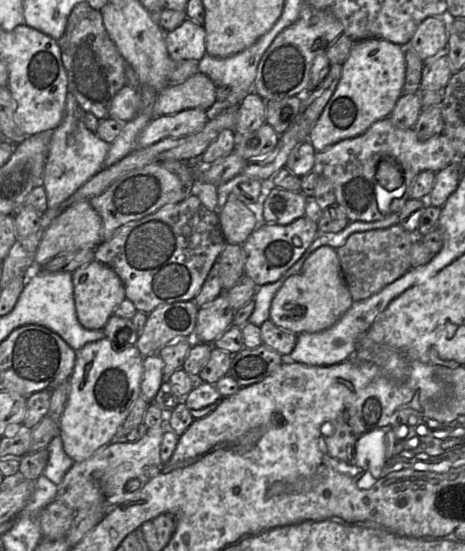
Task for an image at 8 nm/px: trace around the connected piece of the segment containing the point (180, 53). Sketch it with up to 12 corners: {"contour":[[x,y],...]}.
{"contour":[[186,18],[165,35],[174,61],[199,62],[206,55],[206,33]]}

